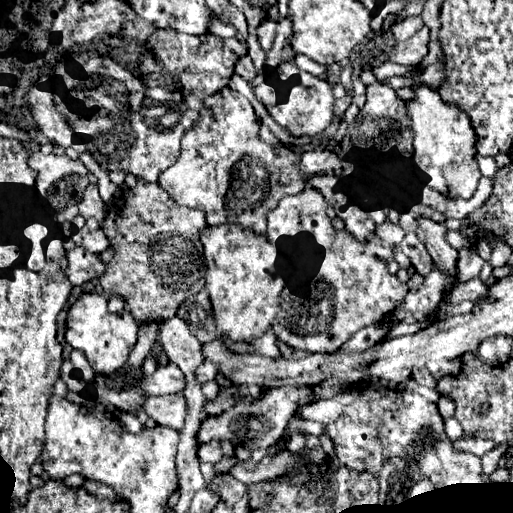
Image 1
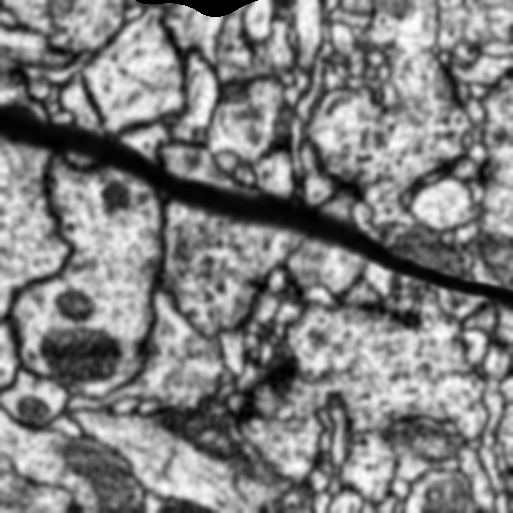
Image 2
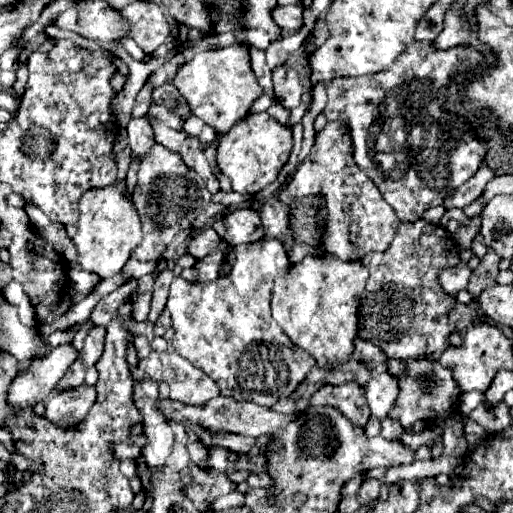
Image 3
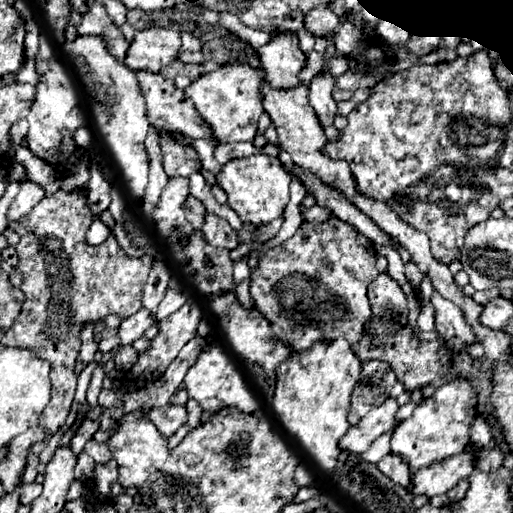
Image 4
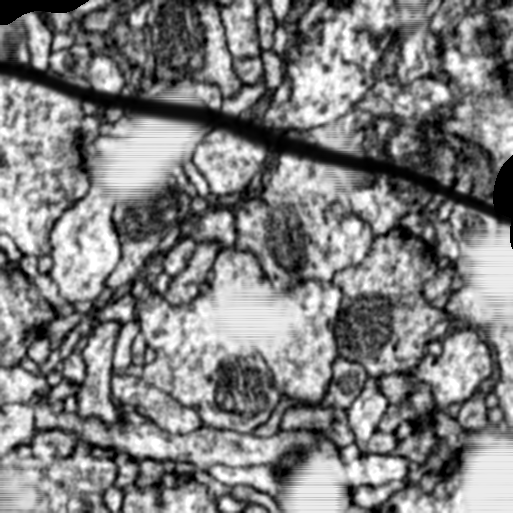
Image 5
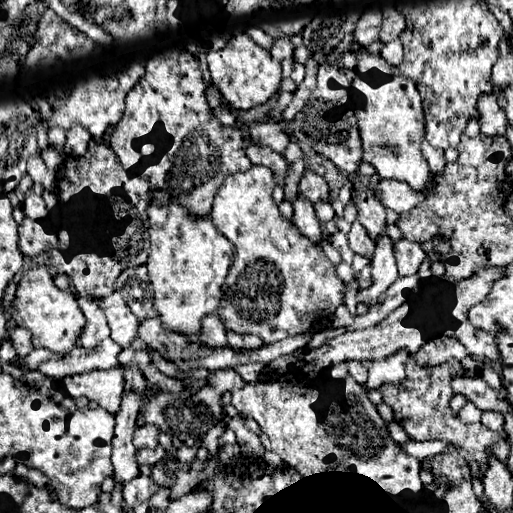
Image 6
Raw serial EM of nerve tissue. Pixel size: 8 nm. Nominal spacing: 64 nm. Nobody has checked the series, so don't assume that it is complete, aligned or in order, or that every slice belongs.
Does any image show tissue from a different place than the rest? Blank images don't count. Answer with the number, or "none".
2

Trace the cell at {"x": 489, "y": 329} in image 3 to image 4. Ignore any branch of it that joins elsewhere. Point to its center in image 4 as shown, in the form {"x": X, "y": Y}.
{"x": 440, "y": 428}

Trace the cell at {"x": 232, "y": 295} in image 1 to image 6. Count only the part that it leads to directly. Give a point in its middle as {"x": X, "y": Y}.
{"x": 187, "y": 259}

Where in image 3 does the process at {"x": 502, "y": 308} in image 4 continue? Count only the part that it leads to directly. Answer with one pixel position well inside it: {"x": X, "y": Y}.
{"x": 453, "y": 280}

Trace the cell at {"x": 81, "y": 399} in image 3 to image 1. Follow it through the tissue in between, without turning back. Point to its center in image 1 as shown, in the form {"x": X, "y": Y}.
{"x": 495, "y": 352}

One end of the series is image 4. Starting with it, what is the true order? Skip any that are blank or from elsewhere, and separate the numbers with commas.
4, 6, 1, 5, 3

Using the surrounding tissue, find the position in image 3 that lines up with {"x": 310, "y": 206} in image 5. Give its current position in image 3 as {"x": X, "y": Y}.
{"x": 338, "y": 195}

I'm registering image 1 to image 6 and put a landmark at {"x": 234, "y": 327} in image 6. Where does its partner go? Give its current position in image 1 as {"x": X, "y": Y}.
{"x": 291, "y": 340}

